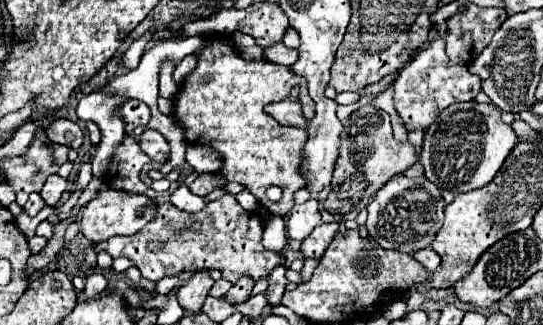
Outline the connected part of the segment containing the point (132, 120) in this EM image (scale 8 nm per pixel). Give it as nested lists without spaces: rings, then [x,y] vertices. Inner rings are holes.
[[[129,99],[125,105],[121,105],[121,117],[125,121],[125,131],[133,133],[137,125],[147,125],[149,123],[149,107],[143,103],[135,103],[135,99]]]

